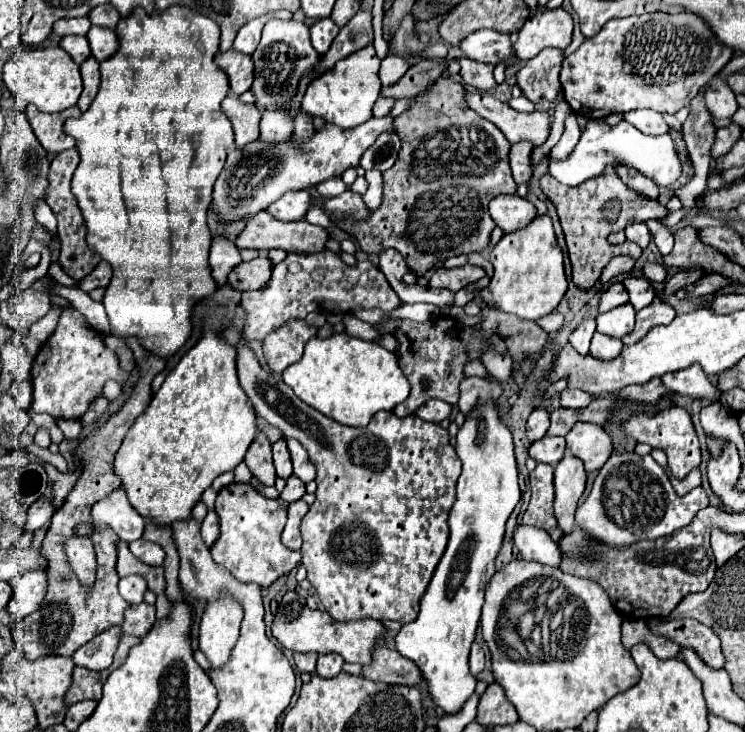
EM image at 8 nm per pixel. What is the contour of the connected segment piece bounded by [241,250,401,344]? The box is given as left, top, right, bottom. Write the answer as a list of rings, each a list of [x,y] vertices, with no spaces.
[[[323,250],[317,254],[287,254],[287,258],[273,266],[269,282],[253,292],[243,292],[243,306],[247,320],[243,328],[243,344],[253,340],[263,342],[267,334],[297,318],[303,320],[309,312],[341,312],[353,314],[359,310],[395,310],[401,300],[389,286],[385,274],[369,260],[347,266],[339,254]]]

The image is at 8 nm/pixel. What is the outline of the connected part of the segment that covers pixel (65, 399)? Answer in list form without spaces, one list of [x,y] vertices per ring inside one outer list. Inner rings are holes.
[[[63,308],[55,332],[43,342],[39,354],[33,360],[31,384],[33,384],[33,404],[31,410],[41,414],[47,412],[57,420],[81,420],[83,414],[93,406],[93,402],[103,394],[107,380],[125,384],[129,372],[119,366],[115,350],[105,346],[105,336],[89,326],[83,314],[75,308]]]

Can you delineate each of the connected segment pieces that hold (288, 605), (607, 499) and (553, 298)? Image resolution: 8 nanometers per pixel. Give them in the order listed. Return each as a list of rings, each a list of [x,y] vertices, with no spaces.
[[[289,590],[281,602],[279,610],[273,620],[273,636],[289,650],[293,652],[317,652],[317,654],[341,654],[345,662],[357,662],[365,666],[371,662],[373,650],[377,640],[387,632],[383,622],[379,620],[357,620],[357,622],[337,622],[337,620],[323,620],[321,610],[311,610],[303,596],[299,596],[295,590]]]
[[[635,452],[611,454],[599,470],[589,496],[577,508],[575,526],[599,544],[625,548],[641,540],[655,540],[673,534],[675,530],[687,526],[707,504],[709,500],[701,486],[685,496],[677,496],[669,476],[651,456],[639,456]]]
[[[547,214],[535,216],[535,220],[515,232],[505,234],[489,256],[495,274],[487,288],[477,296],[491,308],[513,314],[521,320],[539,320],[551,314],[567,290],[567,278],[563,268],[563,252],[557,244],[551,218]]]

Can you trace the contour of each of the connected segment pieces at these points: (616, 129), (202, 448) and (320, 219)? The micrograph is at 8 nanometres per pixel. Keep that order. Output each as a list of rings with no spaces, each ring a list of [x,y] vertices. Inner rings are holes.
[[[591,120],[585,132],[581,134],[579,144],[575,146],[573,154],[567,160],[561,160],[561,162],[549,160],[549,174],[567,186],[579,186],[585,180],[603,176],[607,166],[613,166],[613,168],[629,166],[641,172],[643,176],[647,176],[649,180],[653,180],[659,188],[671,186],[681,176],[681,160],[669,134],[661,134],[661,136],[645,134],[625,120],[619,122],[617,126],[597,124],[595,120]]]
[[[221,304],[209,308],[209,314],[203,318],[201,338],[167,374],[163,386],[153,396],[149,408],[135,420],[115,456],[115,472],[127,490],[131,506],[135,506],[135,510],[139,510],[143,516],[153,516],[161,526],[169,526],[173,520],[189,518],[201,492],[209,488],[221,472],[233,470],[243,460],[257,432],[253,404],[237,378],[237,348],[223,338],[221,326],[225,322],[225,314],[227,308]]]
[[[319,206],[309,208],[305,214],[305,220],[311,224],[317,224],[317,226],[323,226],[323,228],[331,228],[331,220],[327,218],[327,214]]]

